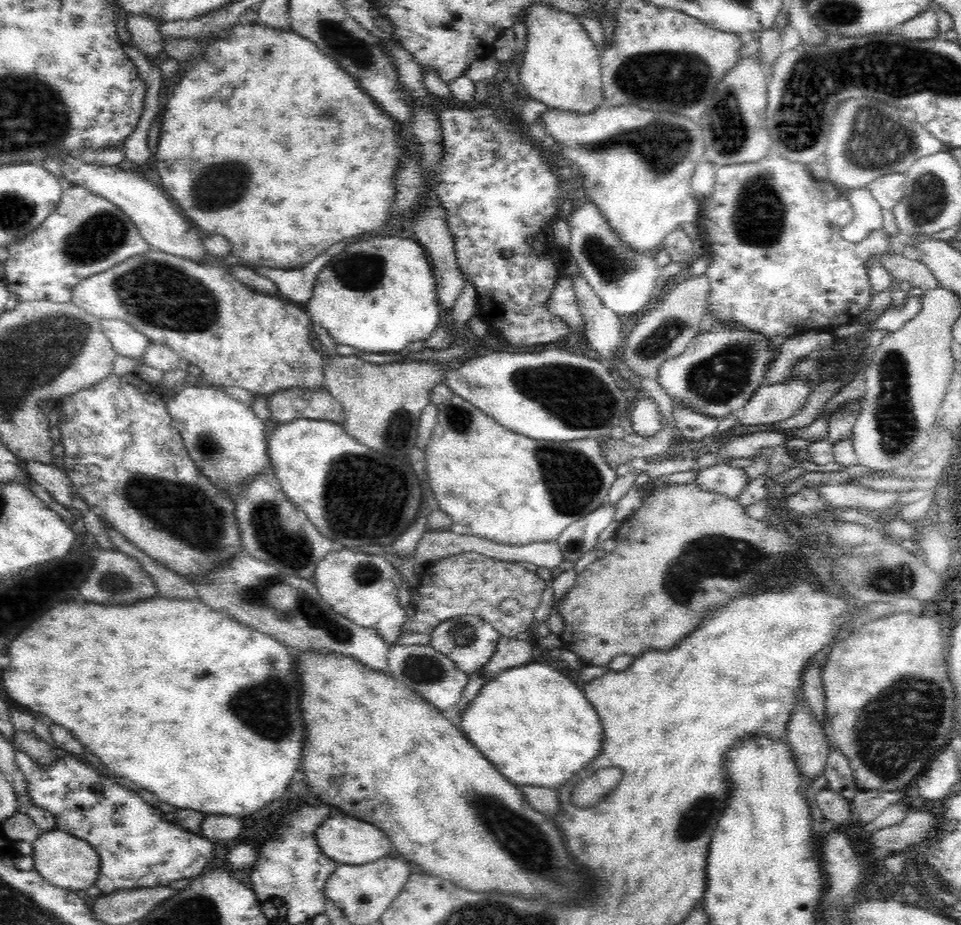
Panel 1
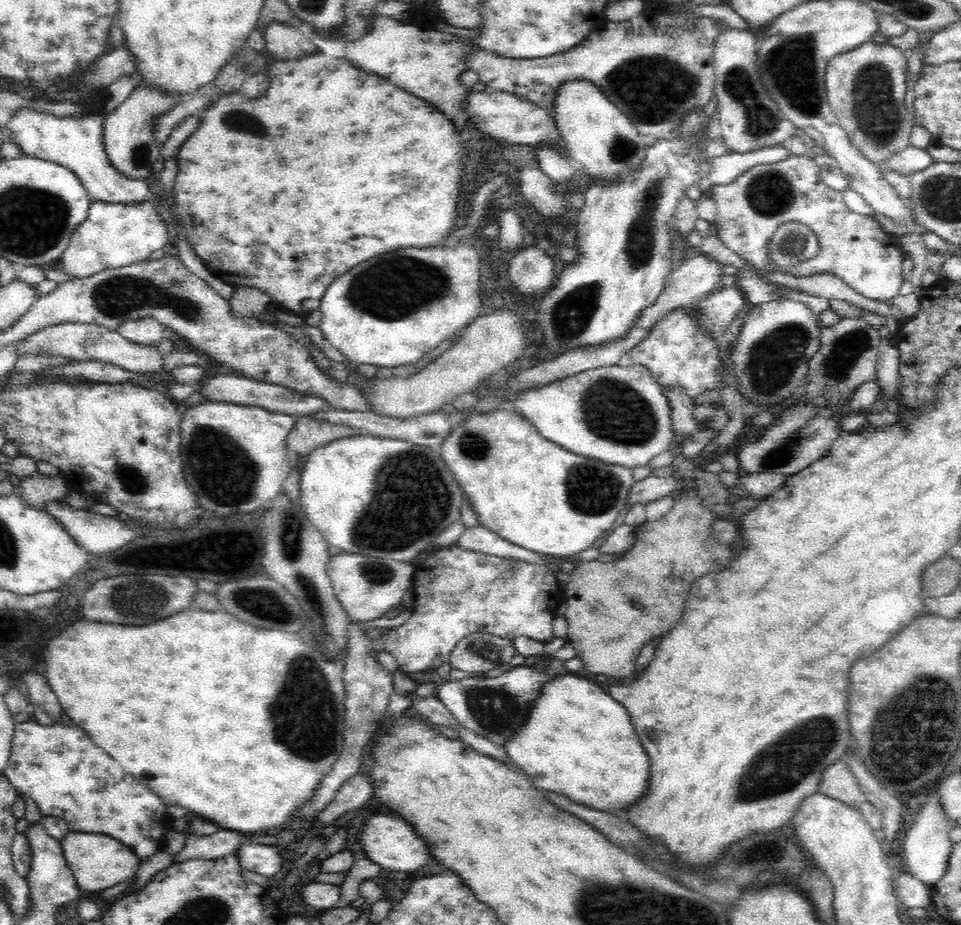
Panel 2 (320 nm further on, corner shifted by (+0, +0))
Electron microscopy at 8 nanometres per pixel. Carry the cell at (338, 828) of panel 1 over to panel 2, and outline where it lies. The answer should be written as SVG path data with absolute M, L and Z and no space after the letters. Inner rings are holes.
M386 813L372 816L357 832L356 841L359 839L369 859L389 871L414 872L426 866L431 858L426 840L402 816Z

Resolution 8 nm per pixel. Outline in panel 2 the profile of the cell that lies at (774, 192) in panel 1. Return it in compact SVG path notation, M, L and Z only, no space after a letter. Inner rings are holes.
M812 154L790 155L776 164L758 164L725 185L714 185L708 192L716 202L715 232L722 242L756 269L795 277L832 273L862 296L885 303L899 296L904 252L896 236L890 236L875 217L848 209L843 193L828 187L820 177L820 167ZM785 222L808 225L818 239L815 258L798 267L769 264L768 246L778 227Z

